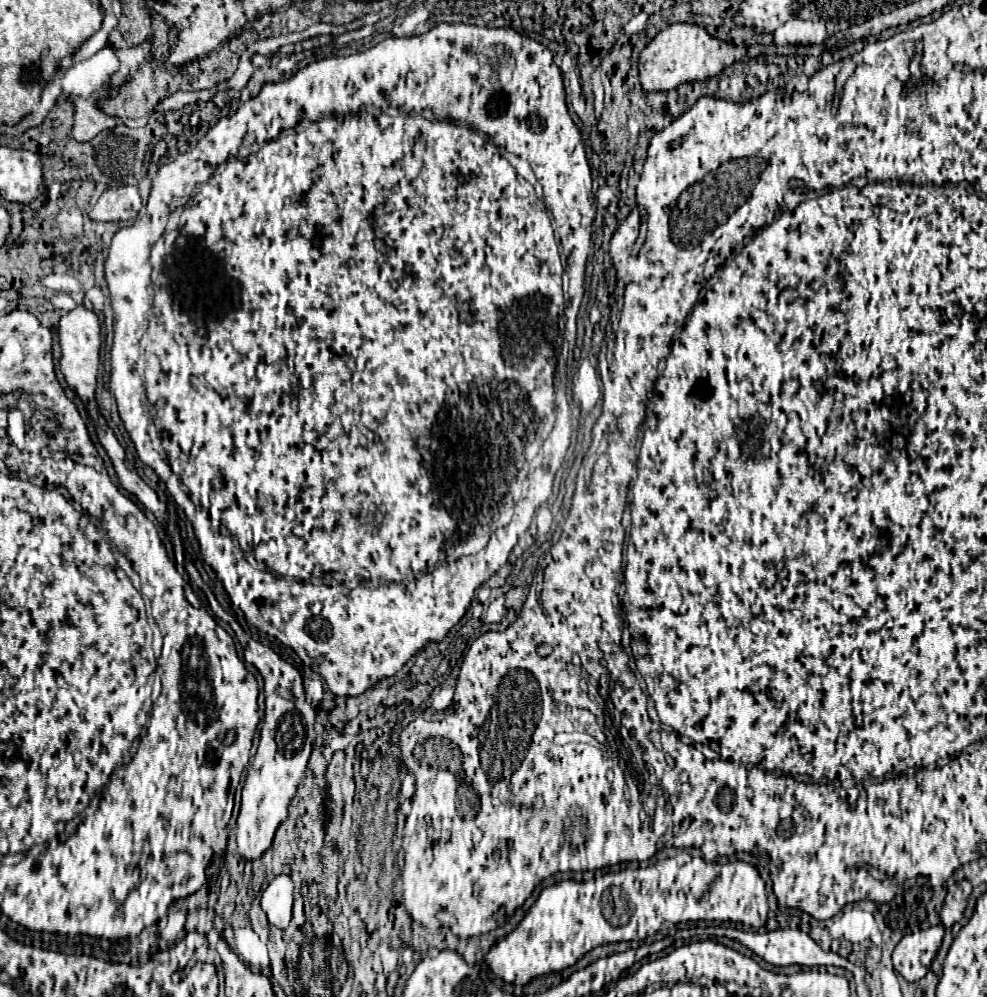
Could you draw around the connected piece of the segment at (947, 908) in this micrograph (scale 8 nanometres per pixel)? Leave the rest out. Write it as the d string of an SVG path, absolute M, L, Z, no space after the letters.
M961 880L959 884L949 886L949 892L945 896L945 904L943 910L939 912L943 926L949 930L955 922L959 922L963 918L963 912L967 908L967 902L971 898L971 882L969 880Z

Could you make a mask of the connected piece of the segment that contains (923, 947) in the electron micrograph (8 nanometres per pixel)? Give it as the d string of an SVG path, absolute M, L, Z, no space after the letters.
M931 926L927 930L903 936L903 940L893 950L893 966L907 980L921 980L931 966L931 958L937 954L943 940L943 926Z

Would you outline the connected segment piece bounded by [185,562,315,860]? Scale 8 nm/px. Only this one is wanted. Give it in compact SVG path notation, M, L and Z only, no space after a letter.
M192 562L185 565L190 582L199 587L205 594L214 616L227 622L245 654L245 662L253 664L265 682L265 718L259 734L259 748L251 764L247 766L247 778L243 786L243 800L237 818L237 850L245 860L259 858L273 842L277 826L287 818L287 808L295 796L297 784L303 778L311 746L315 740L315 710L306 702L303 680L297 668L285 662L269 646L249 638L239 622L218 603L210 586L205 583Z

